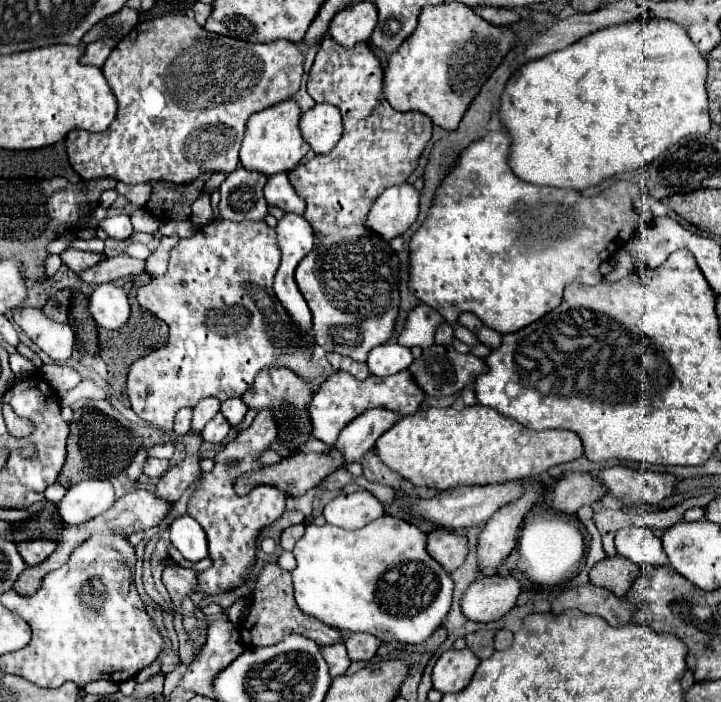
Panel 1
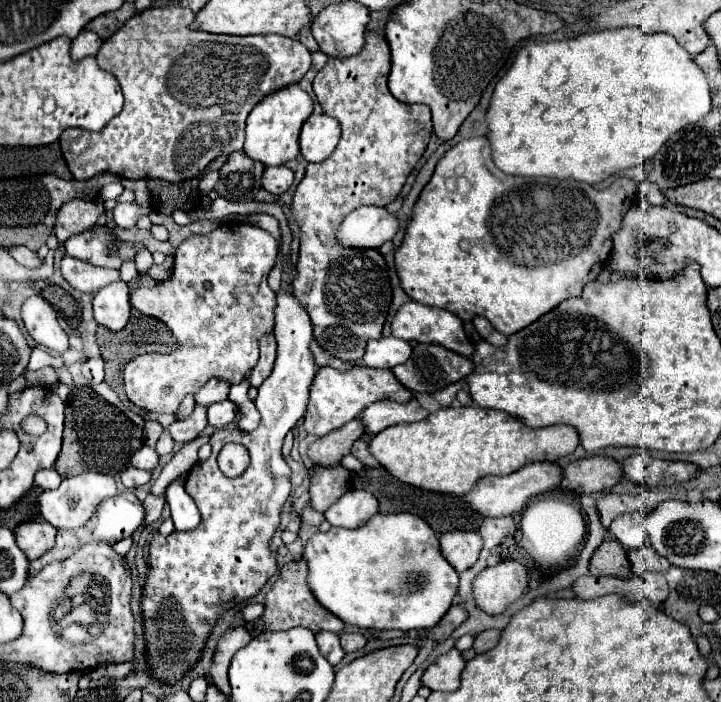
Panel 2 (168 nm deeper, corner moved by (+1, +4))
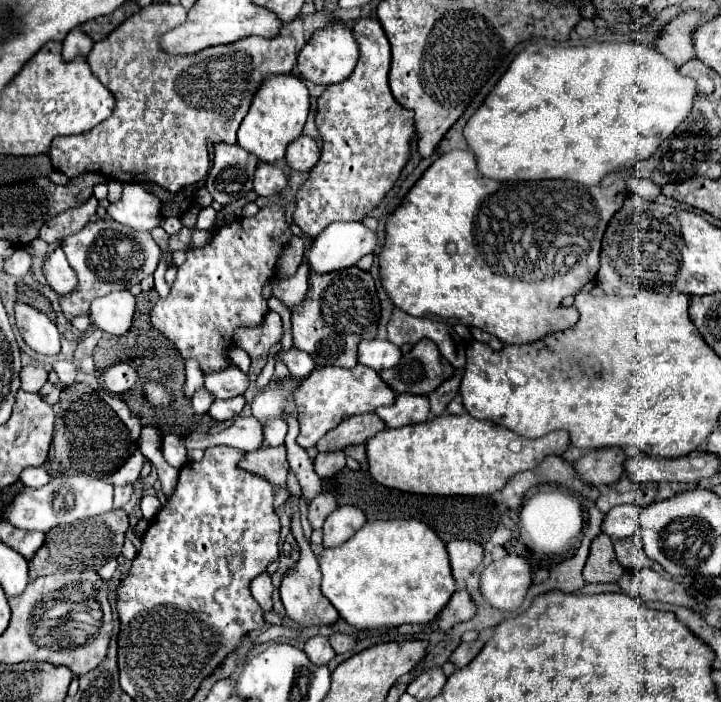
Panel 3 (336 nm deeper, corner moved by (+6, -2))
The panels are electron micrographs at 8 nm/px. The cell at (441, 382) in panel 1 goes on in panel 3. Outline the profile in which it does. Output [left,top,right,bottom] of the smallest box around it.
[380,340,454,394]

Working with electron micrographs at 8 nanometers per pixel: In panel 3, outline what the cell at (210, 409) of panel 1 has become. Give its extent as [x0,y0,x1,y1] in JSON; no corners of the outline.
[204,364,248,398]

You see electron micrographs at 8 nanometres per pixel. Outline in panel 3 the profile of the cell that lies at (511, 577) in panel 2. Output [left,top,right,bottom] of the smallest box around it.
[480,554,532,610]

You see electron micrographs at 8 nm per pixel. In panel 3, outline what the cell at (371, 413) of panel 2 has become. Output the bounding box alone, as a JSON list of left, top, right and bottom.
[376,394,430,428]

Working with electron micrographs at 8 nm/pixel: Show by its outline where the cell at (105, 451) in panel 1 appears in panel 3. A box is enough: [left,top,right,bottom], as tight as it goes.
[44,382,142,480]

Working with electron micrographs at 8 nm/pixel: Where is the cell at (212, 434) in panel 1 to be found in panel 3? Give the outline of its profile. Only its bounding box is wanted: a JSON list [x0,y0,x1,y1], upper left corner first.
[210,396,246,420]

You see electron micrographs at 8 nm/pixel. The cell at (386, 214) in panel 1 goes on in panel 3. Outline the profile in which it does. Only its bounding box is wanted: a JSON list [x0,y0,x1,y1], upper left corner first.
[308,222,376,274]

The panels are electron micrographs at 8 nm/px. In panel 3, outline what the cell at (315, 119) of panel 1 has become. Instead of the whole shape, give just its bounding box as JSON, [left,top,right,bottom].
[286,136,320,172]

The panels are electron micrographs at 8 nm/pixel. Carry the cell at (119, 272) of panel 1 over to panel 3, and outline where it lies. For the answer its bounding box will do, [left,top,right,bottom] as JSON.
[42,246,78,296]

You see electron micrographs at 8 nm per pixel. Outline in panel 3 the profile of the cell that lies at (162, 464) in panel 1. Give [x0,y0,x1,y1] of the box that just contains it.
[110,452,144,486]

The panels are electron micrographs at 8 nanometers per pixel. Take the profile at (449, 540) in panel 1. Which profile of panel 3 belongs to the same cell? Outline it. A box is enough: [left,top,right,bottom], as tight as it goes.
[446,540,484,582]

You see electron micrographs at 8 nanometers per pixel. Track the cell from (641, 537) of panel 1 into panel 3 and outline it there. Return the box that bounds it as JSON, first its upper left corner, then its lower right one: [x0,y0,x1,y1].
[602,504,640,540]

